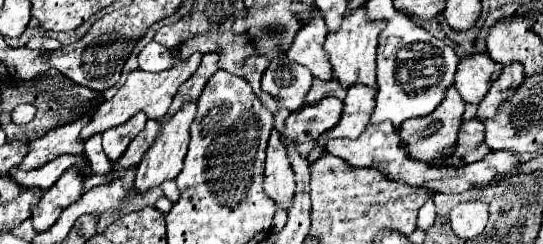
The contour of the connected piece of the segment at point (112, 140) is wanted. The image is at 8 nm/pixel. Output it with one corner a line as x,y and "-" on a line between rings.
136,114
132,120
128,120
128,124
122,124
120,128
110,128
108,132
104,132
104,152
110,162
116,162
122,158
128,144
144,130
146,120
148,118
144,114

